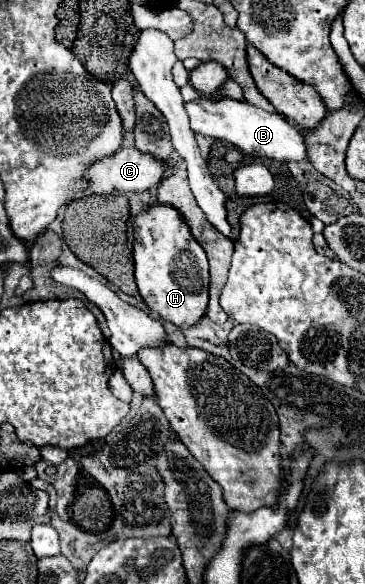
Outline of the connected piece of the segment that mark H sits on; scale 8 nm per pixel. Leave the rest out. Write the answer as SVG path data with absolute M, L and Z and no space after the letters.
M152 205L134 219L134 275L138 291L160 319L176 327L196 325L208 309L208 259L204 249L190 235L182 215L172 207Z

